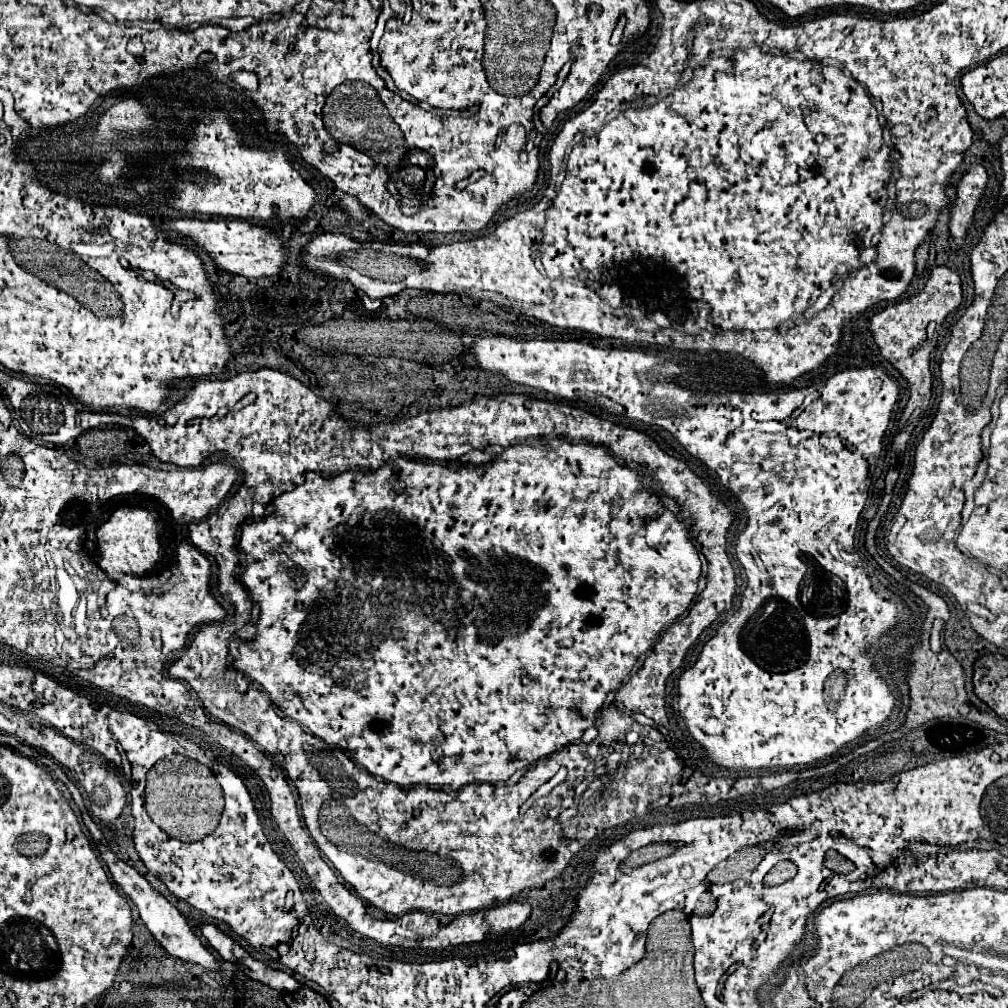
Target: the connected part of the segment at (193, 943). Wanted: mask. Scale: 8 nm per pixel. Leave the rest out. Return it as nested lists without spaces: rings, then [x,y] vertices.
[[[126,865],[126,883],[122,885],[122,881],[120,881],[118,887],[134,901],[134,905],[136,905],[138,911],[140,911],[140,919],[144,921],[144,925],[148,927],[148,931],[154,935],[154,939],[156,939],[172,957],[178,957],[178,959],[190,961],[190,963],[198,963],[198,965],[202,965],[202,967],[208,969],[208,971],[220,971],[220,969],[222,969],[220,961],[216,961],[214,955],[212,955],[212,953],[200,943],[200,939],[194,935],[194,931],[192,931],[192,927],[188,925],[186,917],[184,917],[174,905],[170,905],[158,891],[154,891],[152,885],[150,885],[138,871],[134,871],[132,867]]]

